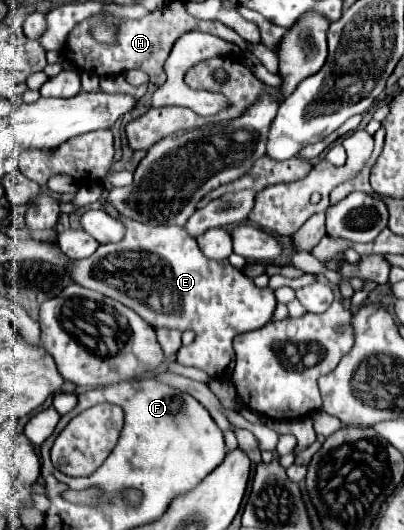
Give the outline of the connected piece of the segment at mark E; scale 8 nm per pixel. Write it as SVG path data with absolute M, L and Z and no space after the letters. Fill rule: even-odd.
M123 215L117 217L125 227L125 237L117 243L99 245L99 249L69 269L75 283L105 293L115 301L123 301L129 309L141 315L151 327L167 327L167 329L191 329L195 331L195 341L189 347L183 347L177 355L181 365L193 365L207 371L211 377L225 379L233 371L233 347L231 341L239 333L247 333L263 327L271 321L273 309L277 305L275 295L269 287L259 289L253 285L243 271L235 269L227 259L211 261L197 247L195 237L191 237L179 225L143 225L139 221L131 221Z

